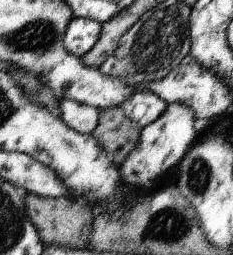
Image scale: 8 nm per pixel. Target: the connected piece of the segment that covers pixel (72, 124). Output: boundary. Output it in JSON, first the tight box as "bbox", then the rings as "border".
{"bbox":[58,100,101,134],"border":[[[64,100],[58,114],[62,121],[79,134],[91,134],[98,125],[101,111],[95,107],[78,103],[74,100]]]}

